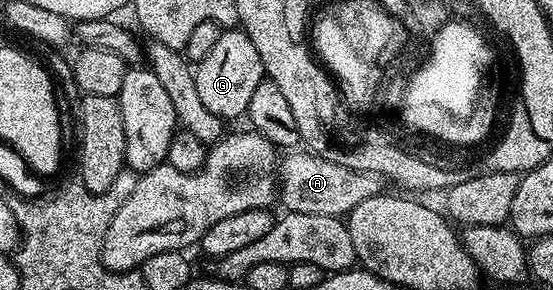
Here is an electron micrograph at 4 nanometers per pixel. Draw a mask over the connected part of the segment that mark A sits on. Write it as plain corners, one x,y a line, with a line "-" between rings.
289,151
279,161
279,201
290,213
344,218
363,199
382,196
383,178
367,171
343,167
308,151

